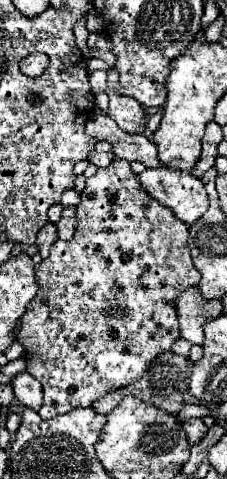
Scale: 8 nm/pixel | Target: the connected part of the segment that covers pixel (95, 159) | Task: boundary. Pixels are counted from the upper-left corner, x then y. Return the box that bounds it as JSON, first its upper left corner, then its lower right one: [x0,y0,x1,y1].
[87,152,115,166]

